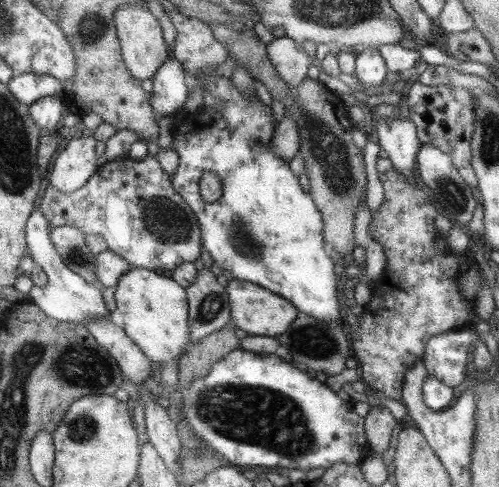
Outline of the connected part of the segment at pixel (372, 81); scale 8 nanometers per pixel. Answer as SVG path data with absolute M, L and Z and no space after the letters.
M375 47L359 49L354 59L354 72L366 84L364 87L369 94L375 93L375 88L384 83L387 73L385 62Z

